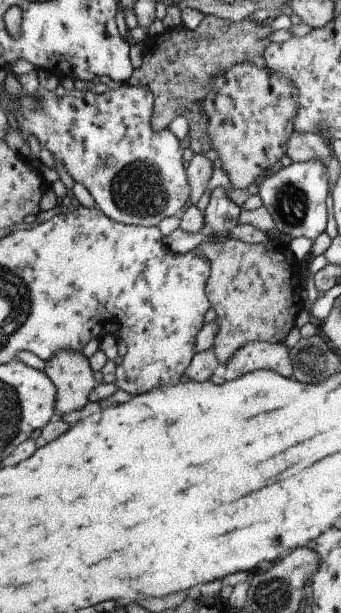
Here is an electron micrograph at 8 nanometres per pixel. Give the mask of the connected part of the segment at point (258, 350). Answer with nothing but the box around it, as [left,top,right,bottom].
[221,342,293,382]

